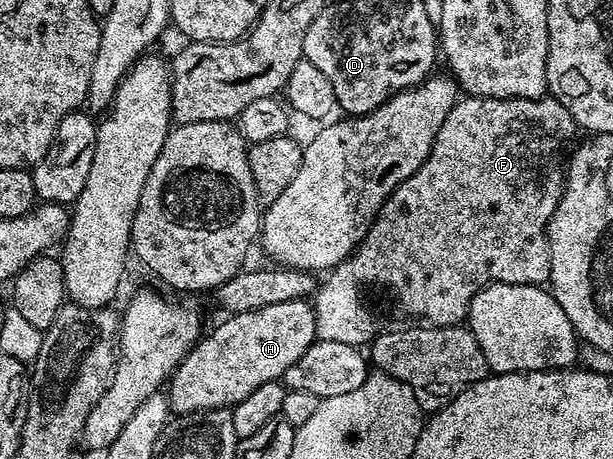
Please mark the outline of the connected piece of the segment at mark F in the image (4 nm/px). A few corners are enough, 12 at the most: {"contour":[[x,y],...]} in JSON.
{"contour":[[462,96],[312,294],[323,341],[544,286],[578,128],[554,97]]}

